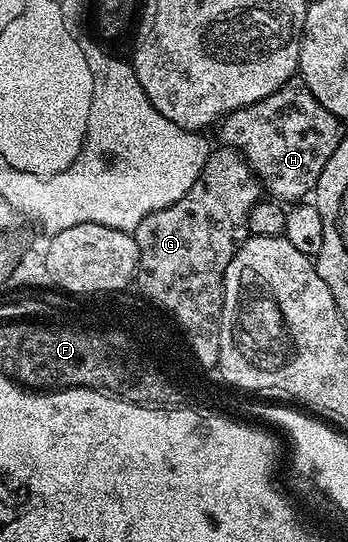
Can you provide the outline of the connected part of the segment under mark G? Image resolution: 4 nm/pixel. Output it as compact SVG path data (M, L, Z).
M218 148L208 152L201 175L197 175L193 187L189 187L189 191L185 191L177 203L145 215L145 219L141 219L141 223L133 230L139 252L134 284L139 285L138 292L143 300L157 306L167 306L183 321L183 329L186 329L195 353L198 353L197 363L203 371L214 370L219 364L221 337L215 337L213 333L221 331L225 271L241 244L241 238L248 232L247 216L261 200L261 182L251 172L247 160L236 149Z

